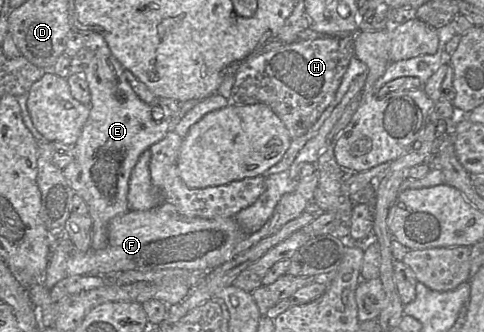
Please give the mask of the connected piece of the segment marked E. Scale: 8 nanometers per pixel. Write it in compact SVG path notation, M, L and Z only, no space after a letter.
M98 33L84 35L83 46L71 58L71 74L82 75L89 85L90 114L74 145L73 160L62 171L71 188L88 206L92 218L93 250L106 247L109 221L129 210L129 180L140 155L172 129L169 119L153 120L151 106L136 95L124 76L124 70Z

